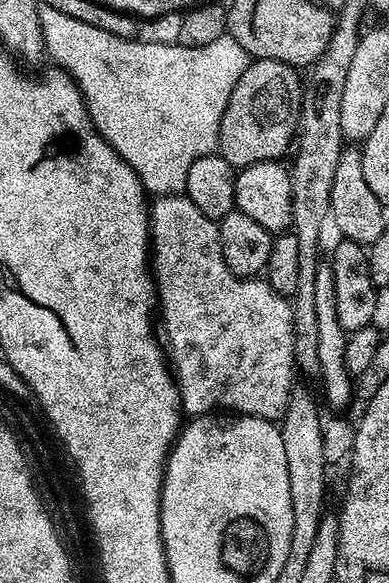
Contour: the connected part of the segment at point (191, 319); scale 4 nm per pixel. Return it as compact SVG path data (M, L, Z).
M188 195L157 197L152 202L149 239L159 325L165 328L163 345L177 378L182 410L189 415L209 415L214 411L225 411L221 409L233 409L229 411L237 415L280 422L289 392L295 387L290 298L275 292L260 276L237 277L229 270L223 259L218 222L203 215Z

